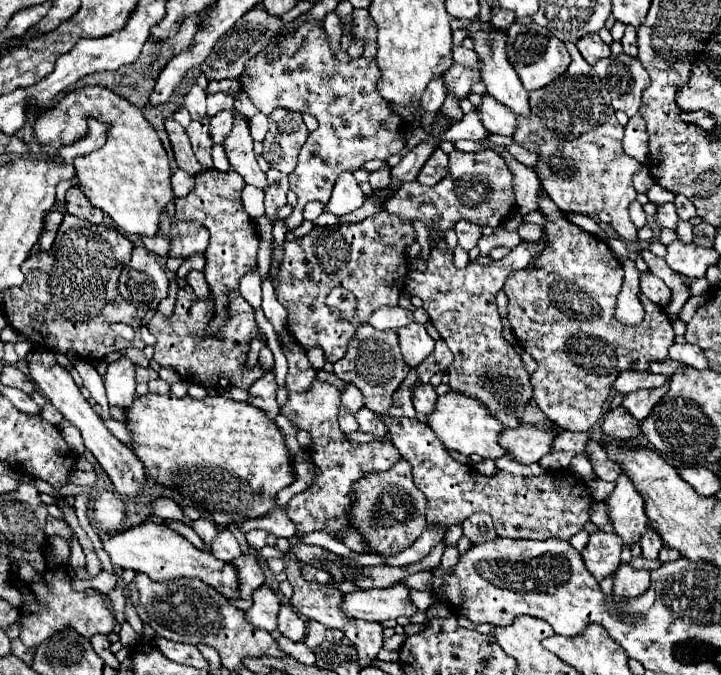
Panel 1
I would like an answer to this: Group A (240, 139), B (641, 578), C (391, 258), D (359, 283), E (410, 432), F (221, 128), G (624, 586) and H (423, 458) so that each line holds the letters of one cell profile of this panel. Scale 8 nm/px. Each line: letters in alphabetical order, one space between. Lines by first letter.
A
B G
C D
E H
F

